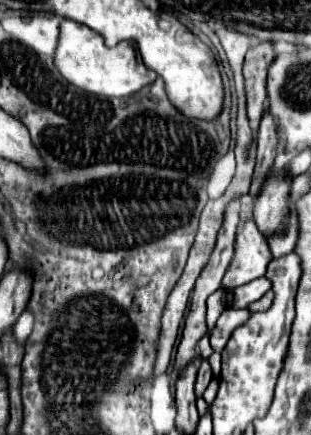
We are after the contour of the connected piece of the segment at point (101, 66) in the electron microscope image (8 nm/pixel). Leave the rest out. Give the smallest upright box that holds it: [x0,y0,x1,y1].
[53,19,157,97]

